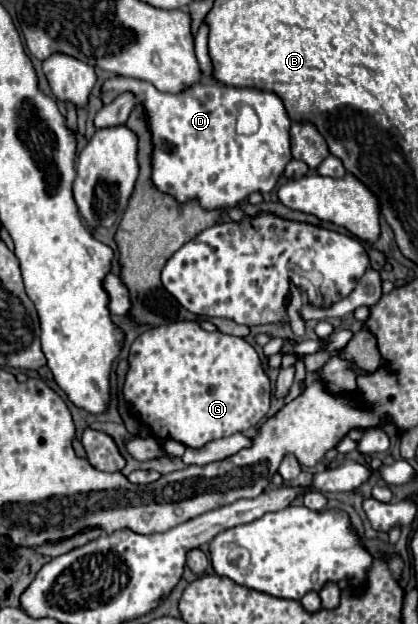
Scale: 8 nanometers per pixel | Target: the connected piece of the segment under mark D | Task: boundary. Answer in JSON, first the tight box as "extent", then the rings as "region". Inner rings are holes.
{"extent":[101,76,291,210],"region":[[[113,76],[103,82],[101,102],[103,104],[113,102],[123,92],[131,92],[143,102],[143,110],[145,110],[145,118],[147,118],[147,126],[151,130],[151,142],[153,142],[151,180],[155,182],[155,188],[159,192],[171,194],[173,198],[179,198],[179,202],[197,200],[199,206],[203,206],[205,210],[221,210],[221,208],[237,206],[243,198],[247,198],[253,192],[261,192],[261,194],[271,192],[279,182],[279,176],[283,174],[285,164],[291,160],[291,150],[289,150],[291,120],[283,108],[281,98],[273,92],[265,92],[257,88],[235,88],[219,82],[211,82],[211,84],[197,82],[195,86],[189,86],[179,94],[167,94],[161,90],[155,90],[151,82],[143,82],[127,76]],[[239,104],[253,106],[259,118],[259,130],[251,136],[241,136],[235,130]]]}

